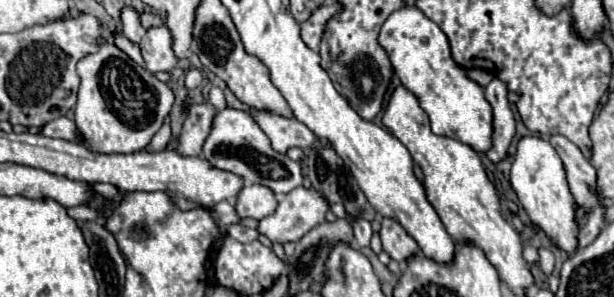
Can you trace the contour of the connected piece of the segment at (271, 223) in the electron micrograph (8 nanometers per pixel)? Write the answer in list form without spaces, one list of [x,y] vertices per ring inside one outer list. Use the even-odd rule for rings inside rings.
[[[297,187],[285,195],[273,215],[259,221],[257,231],[273,243],[297,243],[305,233],[325,221],[329,203],[319,191]]]

